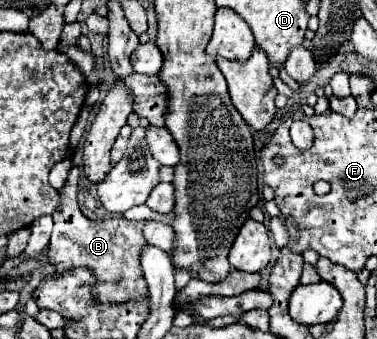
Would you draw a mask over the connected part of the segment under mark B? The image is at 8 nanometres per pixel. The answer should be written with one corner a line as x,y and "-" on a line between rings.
73,165
65,187
59,191
61,205
53,213
55,227
47,251
49,265
53,265
57,275
75,267
87,267
95,277
95,283
91,287
91,297
95,303
121,305
149,299
147,283
143,279
139,263
141,251
143,247
147,247
147,241
143,237
143,227
147,221
127,221
123,217
113,217
105,221
87,219
77,207
78,181
79,167

